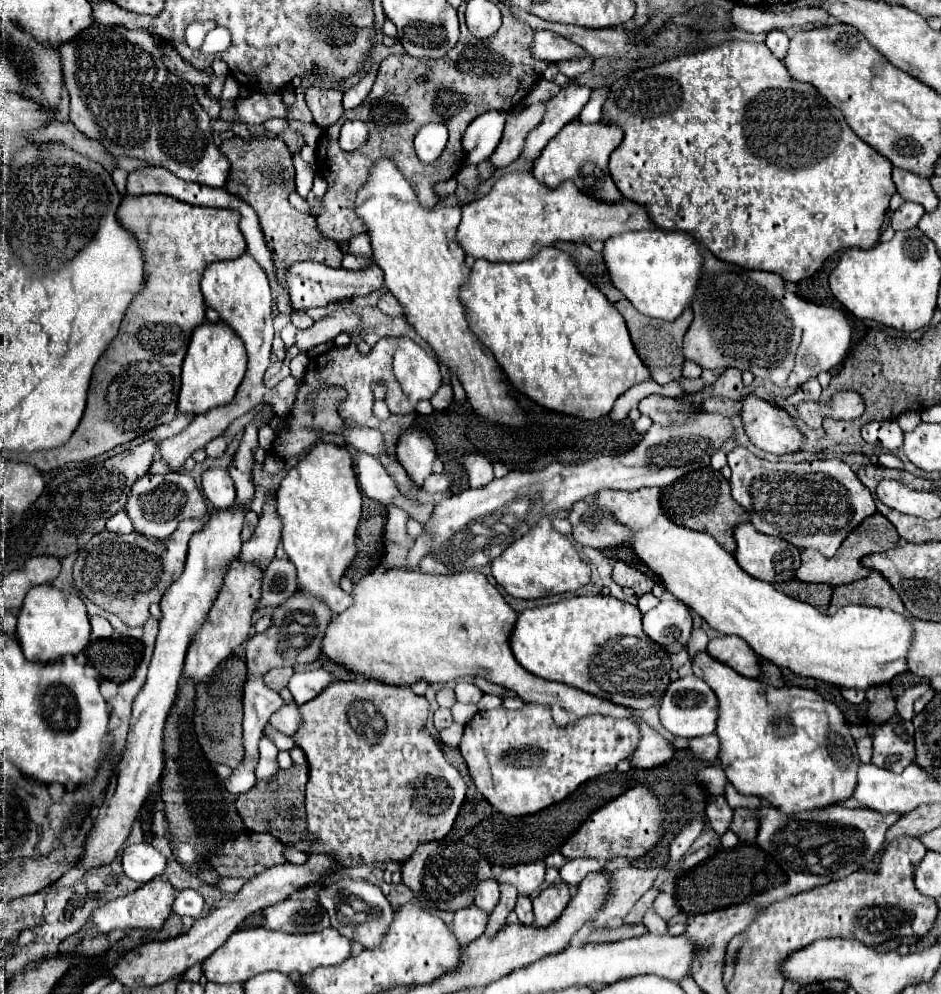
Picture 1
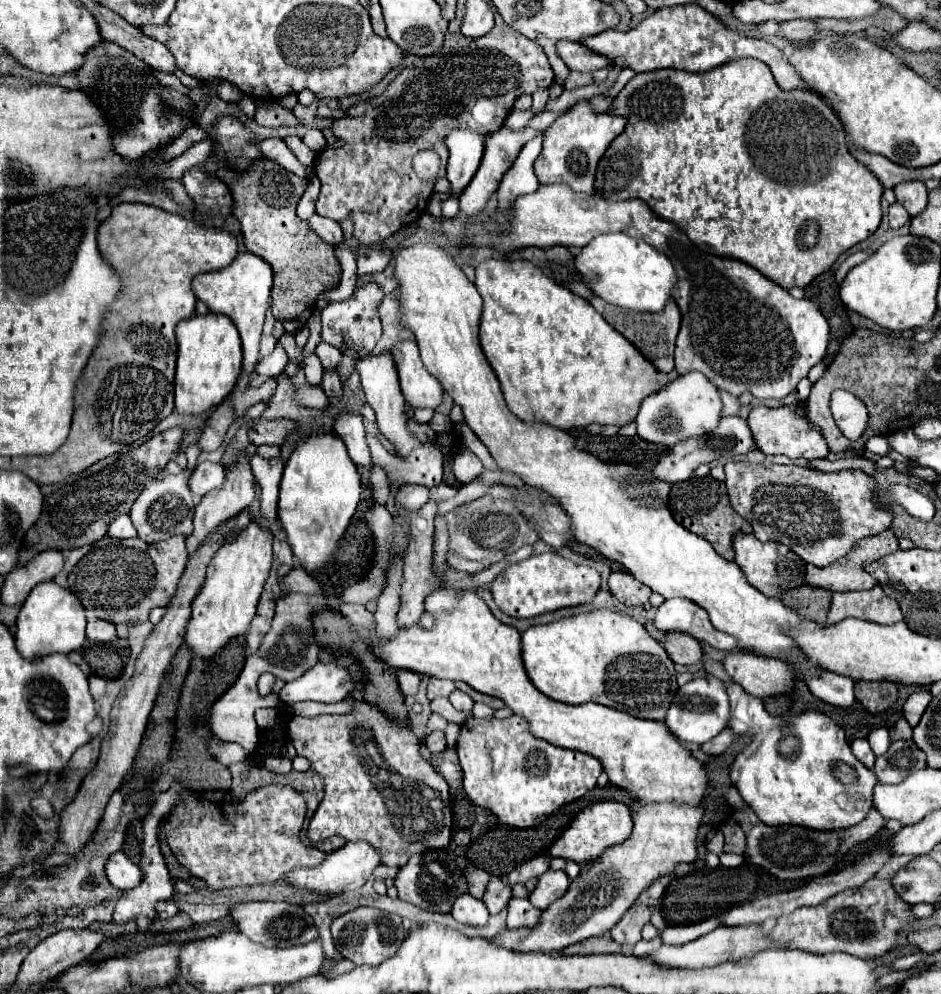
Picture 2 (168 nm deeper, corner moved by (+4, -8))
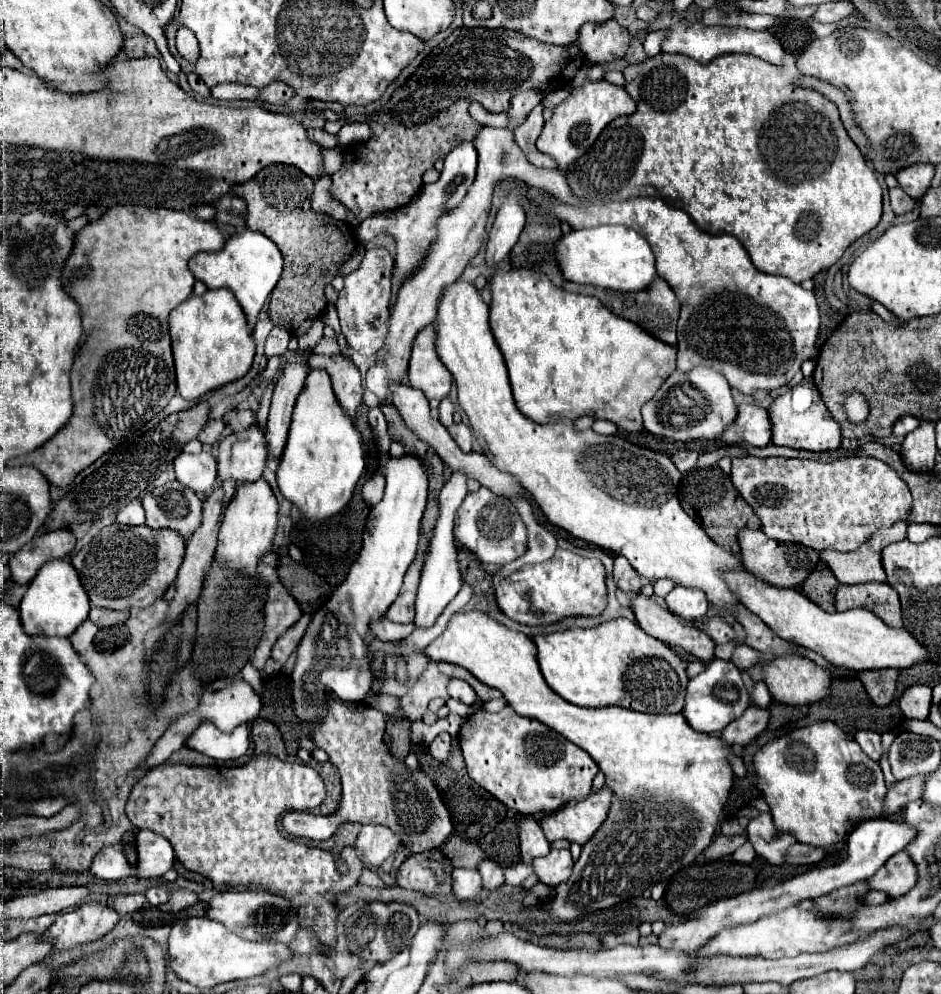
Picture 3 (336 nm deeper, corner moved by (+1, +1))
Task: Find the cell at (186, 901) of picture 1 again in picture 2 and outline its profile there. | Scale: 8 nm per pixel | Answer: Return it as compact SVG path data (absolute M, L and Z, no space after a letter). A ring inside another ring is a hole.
M173 900L169 902L161 902L161 906L157 906L157 914L161 920L167 920L167 918L173 918L175 914L179 914L179 908L175 906Z

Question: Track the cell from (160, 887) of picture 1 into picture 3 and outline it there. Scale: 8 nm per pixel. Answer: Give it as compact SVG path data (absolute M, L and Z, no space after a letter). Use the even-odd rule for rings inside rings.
M142 829L136 835L136 847L138 847L138 877L162 877L168 869L174 865L174 849L172 845L148 831Z

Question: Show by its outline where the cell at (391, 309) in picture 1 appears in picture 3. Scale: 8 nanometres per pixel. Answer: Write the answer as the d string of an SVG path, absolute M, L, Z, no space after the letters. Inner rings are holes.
M384 247L368 249L360 267L346 275L344 289L338 293L336 311L340 317L342 333L350 347L362 355L376 355L386 339L386 321L390 319L390 273L394 259Z

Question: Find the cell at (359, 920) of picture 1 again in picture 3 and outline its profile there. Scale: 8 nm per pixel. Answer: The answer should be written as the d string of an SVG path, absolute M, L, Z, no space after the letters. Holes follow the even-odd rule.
M364 903L344 925L346 929L346 939L348 939L348 947L354 955L358 955L364 961L370 963L386 963L390 961L390 957L394 957L396 953L400 953L416 935L420 927L420 919L418 919L418 911L412 905L406 903Z

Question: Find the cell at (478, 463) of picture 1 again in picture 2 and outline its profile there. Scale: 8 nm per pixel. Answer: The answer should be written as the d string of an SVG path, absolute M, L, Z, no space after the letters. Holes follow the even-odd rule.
M461 450L453 460L453 474L459 484L469 484L469 482L477 480L483 474L483 470L485 468L483 468L481 460L469 450Z

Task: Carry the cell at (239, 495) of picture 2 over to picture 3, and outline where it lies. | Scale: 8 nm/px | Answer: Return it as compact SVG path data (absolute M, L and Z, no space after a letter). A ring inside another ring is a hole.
M258 425L254 429L244 429L240 433L232 433L220 441L218 447L218 481L234 479L234 481L256 481L266 467L266 431Z

